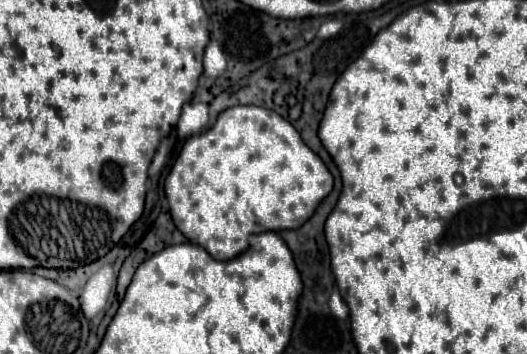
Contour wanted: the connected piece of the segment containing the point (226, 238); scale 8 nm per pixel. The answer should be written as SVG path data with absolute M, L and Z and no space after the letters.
M238 105L224 109L208 131L186 139L164 181L164 191L172 221L180 233L188 241L204 247L214 259L226 261L248 249L250 235L298 229L304 225L318 203L332 191L332 185L334 179L324 161L306 147L298 131L286 119L264 107Z

